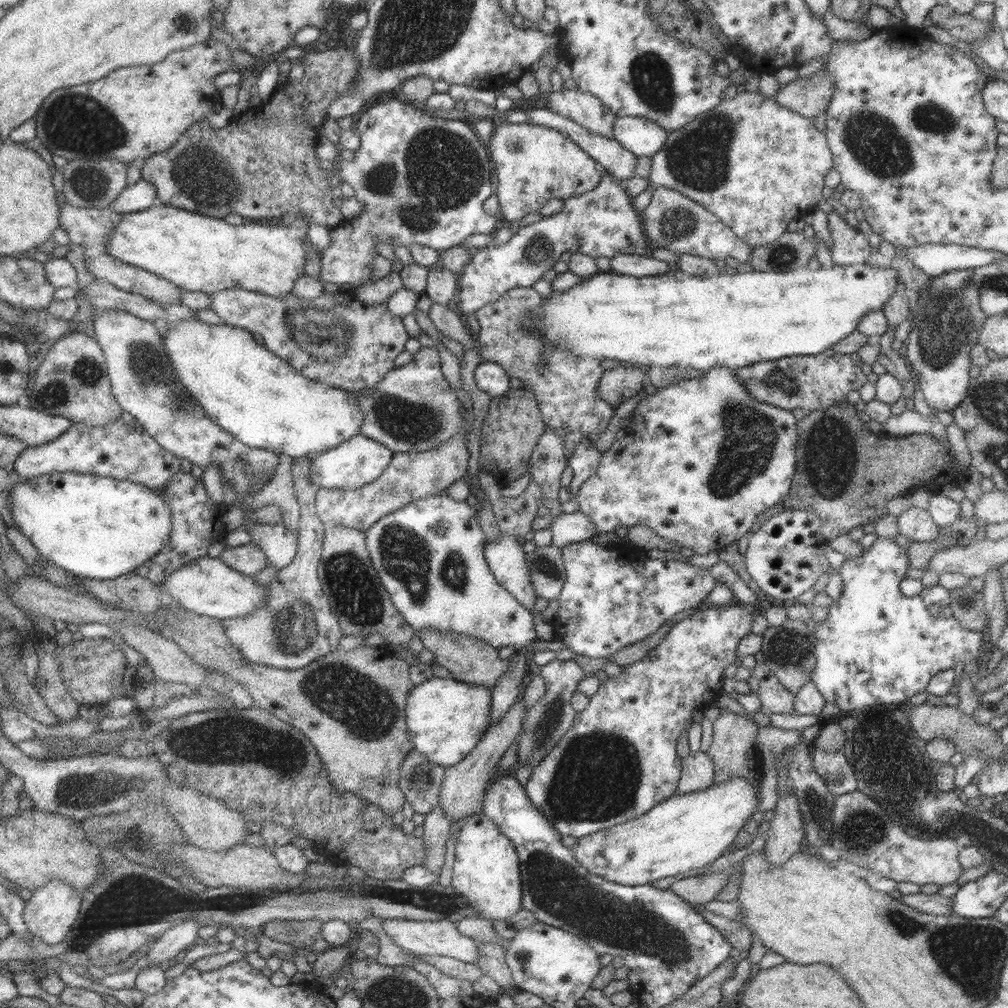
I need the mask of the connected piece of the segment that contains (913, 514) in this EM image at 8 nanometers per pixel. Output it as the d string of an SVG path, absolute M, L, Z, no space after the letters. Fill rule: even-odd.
M909 508L896 518L897 532L912 542L929 543L937 539L937 526L926 510Z

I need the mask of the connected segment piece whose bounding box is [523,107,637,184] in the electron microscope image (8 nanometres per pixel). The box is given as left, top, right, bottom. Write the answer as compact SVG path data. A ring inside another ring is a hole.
M534 107L533 109L524 110L523 112L527 115L525 122L554 128L562 132L565 136L568 136L582 152L585 152L595 161L599 170L609 173L611 181L616 181L616 183L619 184L634 176L633 169L635 169L635 163L637 163L637 157L633 152L629 152L625 147L622 147L615 139L589 132L576 122L564 116L559 116L559 114L547 108Z

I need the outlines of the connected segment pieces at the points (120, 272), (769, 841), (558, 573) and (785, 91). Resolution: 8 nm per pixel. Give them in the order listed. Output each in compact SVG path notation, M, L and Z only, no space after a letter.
M103 253L95 258L86 256L85 266L97 280L105 281L116 289L140 294L161 305L179 303L182 288L152 272L132 264L123 264L123 261L119 262L108 254Z
M788 789L778 797L773 812L773 819L765 831L762 848L768 866L779 866L787 862L796 852L800 852L804 830L801 815L797 812L797 803L793 790Z
M552 545L537 547L533 552L525 554L523 560L527 564L533 592L547 601L557 599L565 581L561 549Z
M821 68L817 73L811 74L809 77L797 76L793 82L789 82L786 86L781 85L774 98L779 107L787 108L791 112L812 119L813 116L825 111L827 104L831 100L831 94L833 94L833 81L831 81L831 77L825 75L825 71Z

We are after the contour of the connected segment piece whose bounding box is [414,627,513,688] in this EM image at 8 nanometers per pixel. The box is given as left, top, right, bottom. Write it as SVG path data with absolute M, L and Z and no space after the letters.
M425 627L419 632L414 632L423 645L423 649L431 652L435 657L437 664L445 667L450 676L455 680L463 681L471 684L480 684L491 688L494 682L508 669L511 658L500 660L497 650L491 646L481 642L481 640L473 640L471 636L463 636L463 634L441 634L435 632L433 627Z

